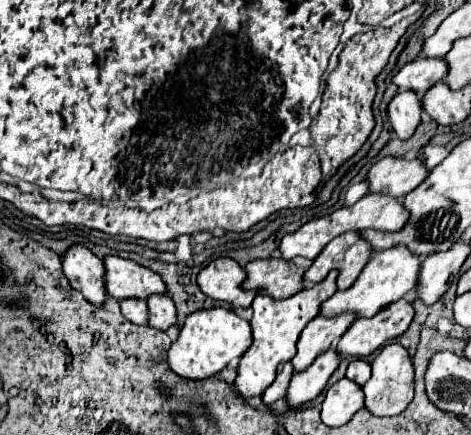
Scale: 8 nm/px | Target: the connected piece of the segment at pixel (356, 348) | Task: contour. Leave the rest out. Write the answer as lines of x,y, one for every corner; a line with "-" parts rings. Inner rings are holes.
397,300
373,318
357,318
339,340
337,350
345,356
367,356
385,342
401,336
409,328
413,316
413,306
407,300

